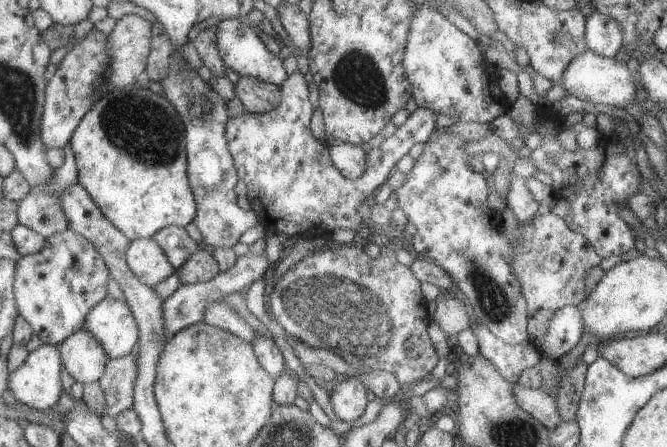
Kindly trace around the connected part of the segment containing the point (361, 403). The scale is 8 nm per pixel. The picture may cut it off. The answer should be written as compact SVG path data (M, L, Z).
M359 378L345 379L332 392L330 401L339 419L352 423L365 414L371 392Z

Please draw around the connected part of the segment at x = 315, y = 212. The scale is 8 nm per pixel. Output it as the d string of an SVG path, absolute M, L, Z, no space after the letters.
M293 73L280 88L283 102L278 108L265 114L251 114L244 111L239 118L229 120L226 128L237 173L248 188L247 197L252 201L253 210L260 217L264 228L267 231L273 230L277 234L287 234L289 237L299 236L300 239L307 240L313 237L329 237L333 230L337 229L350 229L357 232L355 228L359 228L359 224L363 222L357 210L359 205L365 201L370 202L394 173L397 162L411 153L417 144L426 144L439 128L437 126L439 113L433 112L431 108L419 107L411 114L409 120L396 130L396 133L367 153L367 172L361 178L351 180L351 178L345 178L341 170L335 166L331 158L332 148L325 143L325 140L315 138L311 132L311 118L315 108L311 104L309 84L303 78L303 74Z

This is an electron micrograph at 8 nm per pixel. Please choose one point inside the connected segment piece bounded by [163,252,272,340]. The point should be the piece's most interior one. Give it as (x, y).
(186, 307)

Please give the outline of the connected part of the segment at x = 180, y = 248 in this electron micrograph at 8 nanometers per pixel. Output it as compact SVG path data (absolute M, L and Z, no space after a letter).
M171 225L157 232L153 238L164 249L169 262L177 271L203 246L203 244L195 242L184 227L176 225Z

